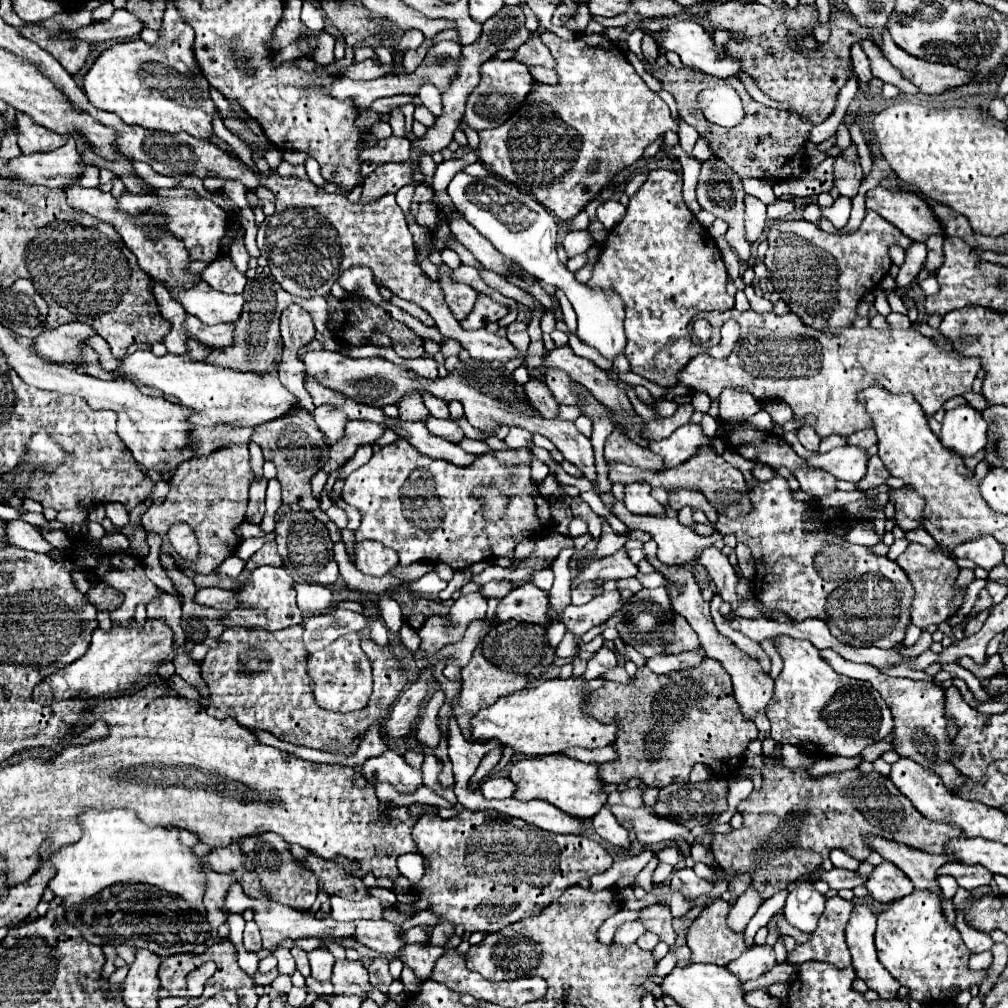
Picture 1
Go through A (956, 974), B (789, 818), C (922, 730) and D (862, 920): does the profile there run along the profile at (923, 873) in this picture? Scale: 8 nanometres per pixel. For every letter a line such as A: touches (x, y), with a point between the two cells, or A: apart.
A: touches (929, 890)
B: touches (895, 840)
C: apart
D: apart

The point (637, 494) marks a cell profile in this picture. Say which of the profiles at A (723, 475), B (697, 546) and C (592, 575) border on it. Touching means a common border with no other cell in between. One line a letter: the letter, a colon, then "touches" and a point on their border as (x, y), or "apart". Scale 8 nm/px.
A: touches (640, 482)
B: touches (640, 514)
C: apart

